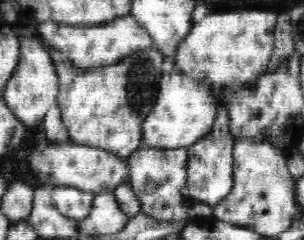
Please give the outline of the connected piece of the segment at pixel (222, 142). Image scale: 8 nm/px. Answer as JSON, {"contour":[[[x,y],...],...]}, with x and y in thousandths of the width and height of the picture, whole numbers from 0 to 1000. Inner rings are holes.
{"contour":[[[727,446],[697,542],[648,596],[622,608],[615,779],[638,838],[711,863],[766,783],[766,608],[773,575],[757,554],[747,446]]]}

